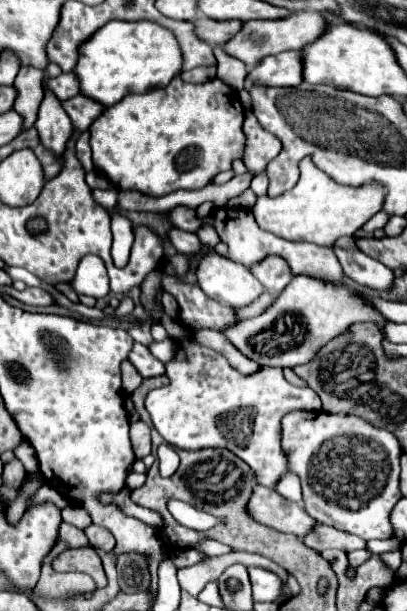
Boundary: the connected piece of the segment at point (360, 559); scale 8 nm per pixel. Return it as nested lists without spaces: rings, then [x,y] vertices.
[[[361,550],[361,552],[349,552],[349,568],[347,568],[347,576],[349,576],[349,578],[355,578],[357,566],[361,566],[367,558],[369,558],[369,552],[367,552],[367,550]]]

